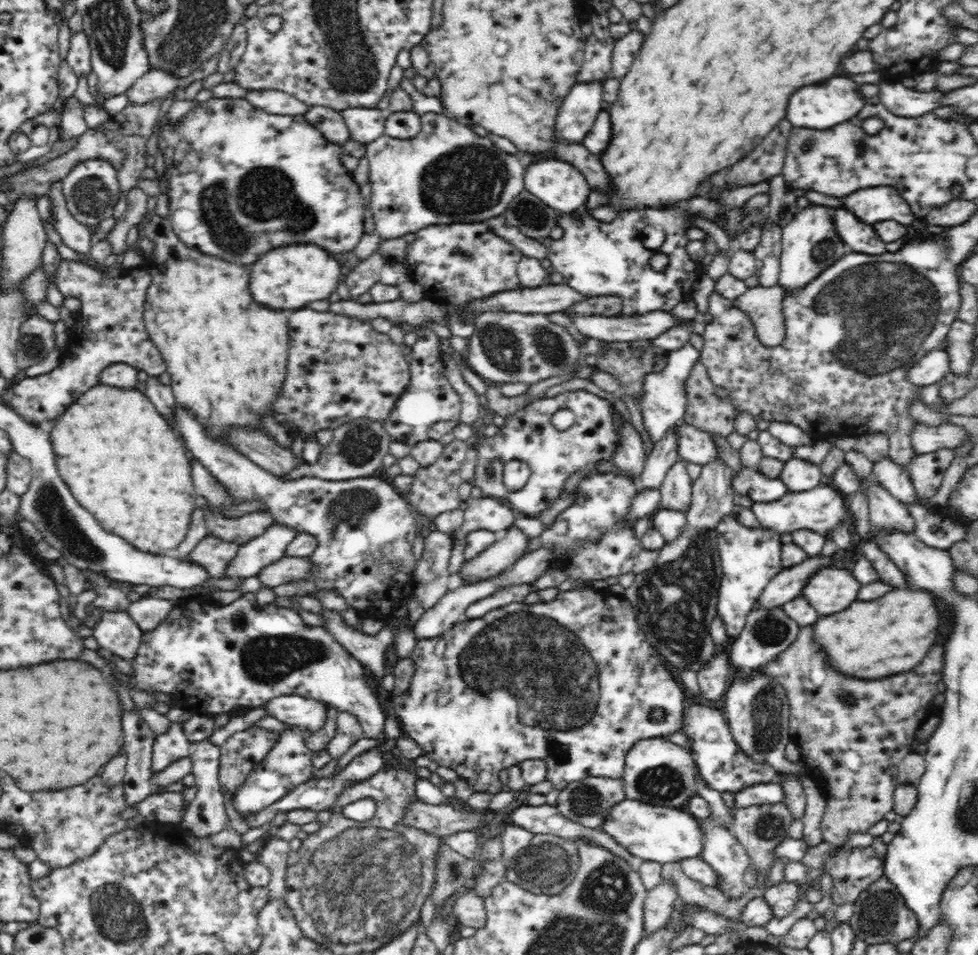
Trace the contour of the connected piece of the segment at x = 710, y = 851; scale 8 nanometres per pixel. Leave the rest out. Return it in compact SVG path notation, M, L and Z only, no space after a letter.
M710 817L702 818L700 822L704 832L704 838L702 838L704 846L702 846L700 858L704 859L704 862L708 863L723 877L723 884L725 885L722 888L723 893L726 894L729 899L740 898L747 890L744 885L744 872L746 872L746 868L751 864L751 858L747 850L727 828L713 824Z

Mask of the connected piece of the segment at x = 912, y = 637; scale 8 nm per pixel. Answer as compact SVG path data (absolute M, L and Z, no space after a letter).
M891 590L876 600L857 600L841 612L824 615L814 626L815 643L827 652L827 659L839 672L846 677L877 680L912 670L924 660L931 646L936 645L940 626L938 602L935 594L928 593L928 590Z

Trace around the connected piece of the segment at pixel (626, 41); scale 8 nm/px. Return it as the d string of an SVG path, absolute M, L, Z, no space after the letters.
M630 30L620 40L615 40L612 53L611 75L609 79L622 79L632 66L634 56L640 52L645 35L639 30Z

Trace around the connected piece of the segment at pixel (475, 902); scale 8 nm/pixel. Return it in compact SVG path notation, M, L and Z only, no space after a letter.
M470 888L453 899L451 913L457 918L457 927L482 928L486 925L484 898L477 894L470 894L469 890Z

